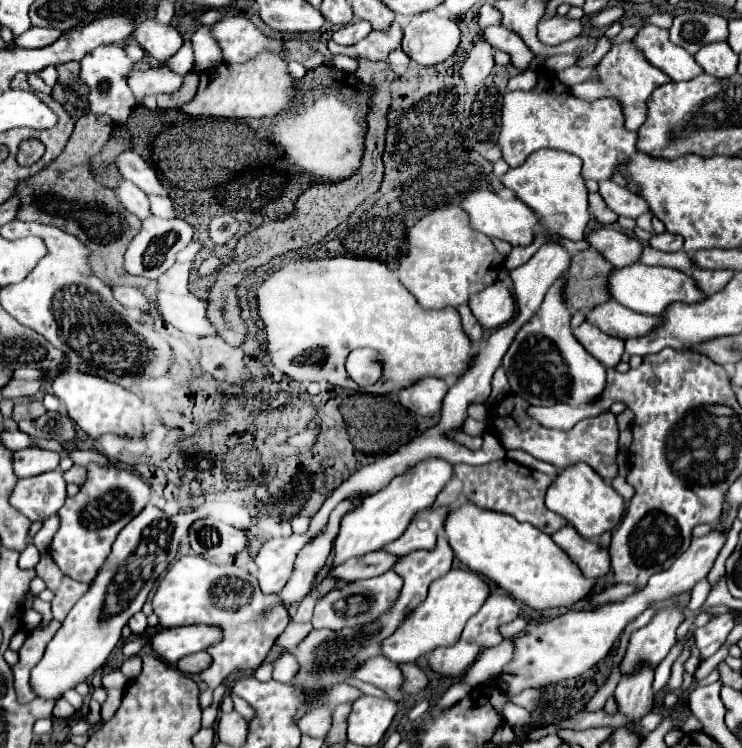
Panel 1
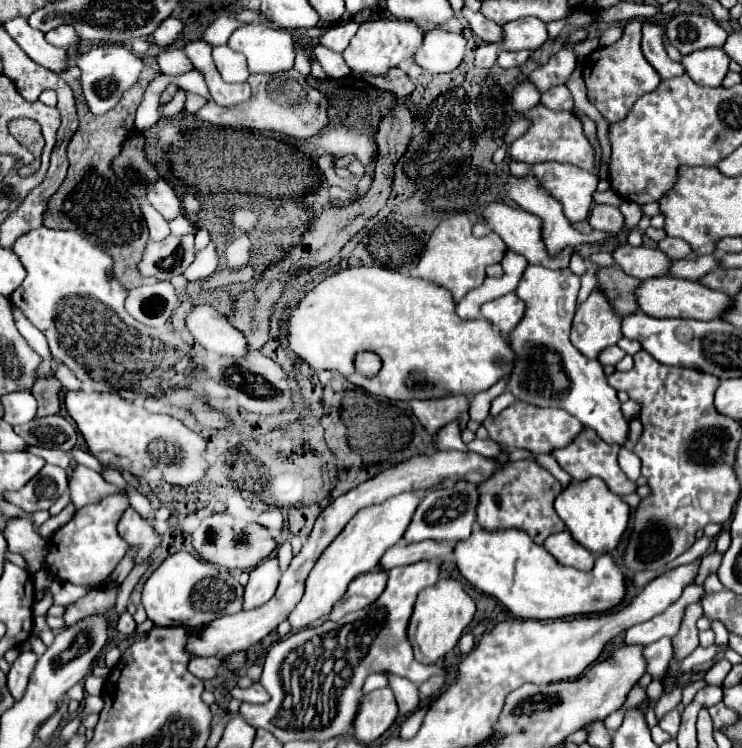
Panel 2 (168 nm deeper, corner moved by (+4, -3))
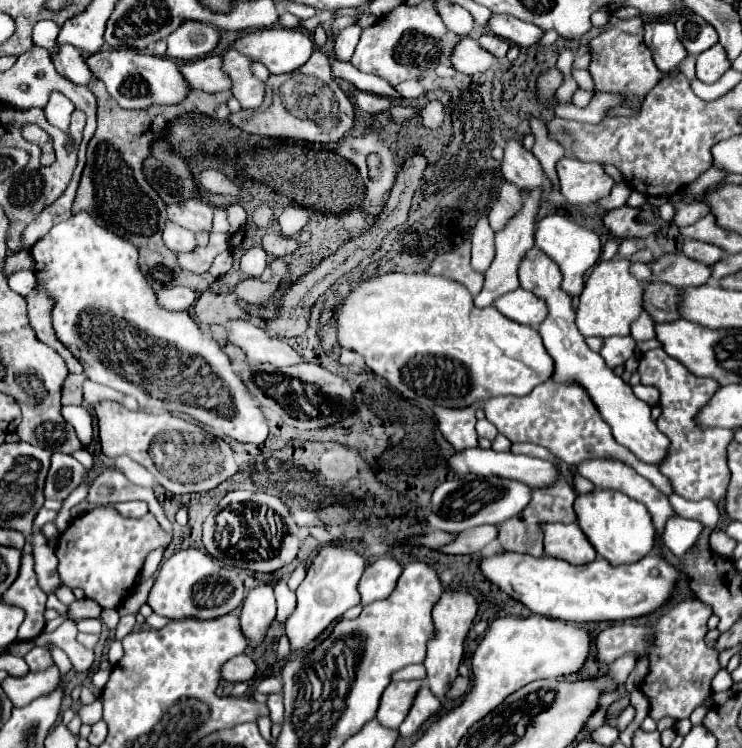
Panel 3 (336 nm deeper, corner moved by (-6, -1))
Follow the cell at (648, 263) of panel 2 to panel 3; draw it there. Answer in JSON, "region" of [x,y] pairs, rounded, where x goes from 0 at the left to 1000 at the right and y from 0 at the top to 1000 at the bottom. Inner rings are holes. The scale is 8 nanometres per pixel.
{"region":[[[895,340],[879,353],[879,361],[884,374],[892,374],[911,385],[949,382],[960,369],[960,358],[954,353],[933,348],[922,340]]]}

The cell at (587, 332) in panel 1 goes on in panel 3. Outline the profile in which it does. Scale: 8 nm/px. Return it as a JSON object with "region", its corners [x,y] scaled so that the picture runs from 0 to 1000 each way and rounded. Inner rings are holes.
{"region":[[[827,345],[819,350],[809,350],[795,372],[790,374],[787,390],[782,393],[782,409],[776,420],[776,436],[784,444],[784,449],[846,449],[849,433],[857,428],[865,417],[865,390],[868,380],[860,377],[849,366],[849,348]]]}

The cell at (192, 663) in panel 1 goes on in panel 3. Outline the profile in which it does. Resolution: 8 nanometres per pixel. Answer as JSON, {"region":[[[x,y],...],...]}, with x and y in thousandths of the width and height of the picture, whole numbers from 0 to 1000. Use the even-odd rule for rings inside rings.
{"region":[[[321,874],[299,890],[299,906],[307,912],[334,912],[345,901],[345,888],[332,874]]]}

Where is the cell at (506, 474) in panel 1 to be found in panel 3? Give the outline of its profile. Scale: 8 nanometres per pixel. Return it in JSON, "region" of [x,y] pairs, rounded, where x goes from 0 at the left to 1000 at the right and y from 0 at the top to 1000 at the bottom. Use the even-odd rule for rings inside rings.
{"region":[[[757,636],[752,639],[752,644],[741,652],[725,652],[720,655],[717,671],[706,679],[706,684],[695,693],[687,693],[682,698],[677,698],[671,703],[671,722],[677,727],[677,733],[682,738],[701,738],[701,741],[714,741],[714,743],[730,743],[730,701],[744,701],[744,698],[757,698],[757,701],[768,701],[776,698],[776,684],[771,679],[776,668],[776,655],[768,652],[765,642]]]}

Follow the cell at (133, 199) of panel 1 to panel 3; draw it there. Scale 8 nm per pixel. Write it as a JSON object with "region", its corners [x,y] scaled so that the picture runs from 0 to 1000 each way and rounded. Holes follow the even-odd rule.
{"region":[[[226,299],[221,310],[221,324],[235,337],[259,337],[264,332],[264,318],[256,307],[240,305],[237,299]]]}

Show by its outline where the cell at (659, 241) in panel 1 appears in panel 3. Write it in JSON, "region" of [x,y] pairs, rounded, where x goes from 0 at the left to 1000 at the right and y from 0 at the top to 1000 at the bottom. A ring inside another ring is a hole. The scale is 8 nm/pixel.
{"region":[[[925,321],[919,337],[922,337],[927,345],[943,348],[943,350],[949,350],[949,353],[954,353],[954,356],[965,353],[965,350],[973,348],[973,342],[976,342],[976,334],[973,334],[973,332],[968,332],[968,329],[962,329],[962,326],[943,324],[943,321]]]}

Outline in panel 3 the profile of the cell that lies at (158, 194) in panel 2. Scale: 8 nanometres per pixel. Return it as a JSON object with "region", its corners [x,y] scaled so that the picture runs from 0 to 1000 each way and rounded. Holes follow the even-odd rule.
{"region":[[[248,267],[245,273],[226,275],[229,297],[253,305],[256,310],[283,310],[286,307],[286,278],[270,267]]]}

